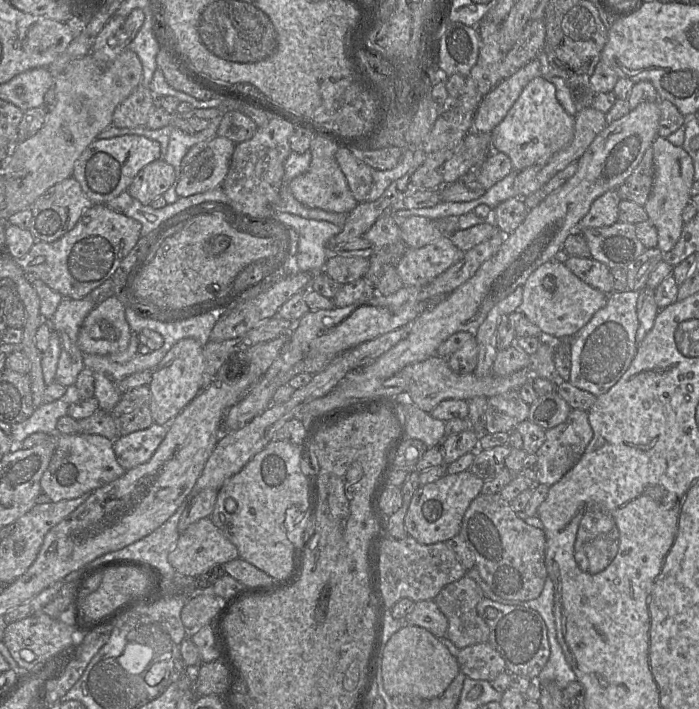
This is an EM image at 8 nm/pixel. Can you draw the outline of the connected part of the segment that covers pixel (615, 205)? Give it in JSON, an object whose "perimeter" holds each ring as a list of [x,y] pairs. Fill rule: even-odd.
{"perimeter":[[[617,189],[607,191],[592,203],[589,212],[581,220],[579,229],[609,227],[615,224],[619,218],[620,202]]]}

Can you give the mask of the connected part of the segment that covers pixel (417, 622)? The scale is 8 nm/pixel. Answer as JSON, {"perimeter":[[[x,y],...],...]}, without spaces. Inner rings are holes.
{"perimeter":[[[434,600],[415,602],[404,618],[404,626],[413,625],[425,628],[435,637],[446,637],[448,620]]]}

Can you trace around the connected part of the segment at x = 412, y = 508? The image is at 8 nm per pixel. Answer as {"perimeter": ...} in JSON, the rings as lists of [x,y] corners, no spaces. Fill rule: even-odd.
{"perimeter":[[[470,470],[446,474],[439,480],[422,485],[412,497],[404,525],[408,536],[422,545],[447,542],[460,533],[464,515],[471,502],[481,494],[484,481]]]}

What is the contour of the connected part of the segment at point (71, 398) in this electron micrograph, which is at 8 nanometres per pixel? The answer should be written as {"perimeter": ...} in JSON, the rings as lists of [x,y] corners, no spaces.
{"perimeter":[[[75,384],[66,388],[65,394],[56,401],[43,403],[32,415],[23,422],[11,425],[12,442],[23,442],[29,435],[36,432],[57,434],[58,420],[65,416],[69,407],[81,401]]]}

